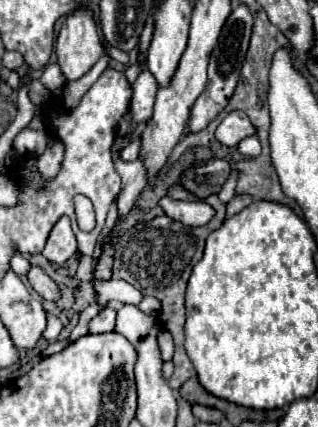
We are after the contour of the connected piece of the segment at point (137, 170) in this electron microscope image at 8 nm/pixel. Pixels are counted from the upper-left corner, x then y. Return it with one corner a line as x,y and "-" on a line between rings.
114,160
114,166
122,178
122,190
118,196
118,222
122,222
134,208
140,192
144,190
146,178
144,178
142,160
134,160
134,162

